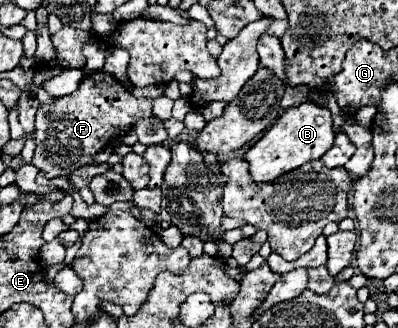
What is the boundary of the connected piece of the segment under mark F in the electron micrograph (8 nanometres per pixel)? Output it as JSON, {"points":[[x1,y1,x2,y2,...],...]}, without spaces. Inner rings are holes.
{"points":[[106,72,88,74,70,96,52,98,50,104,42,104,36,112,34,142,36,154,32,164,48,178,68,176,72,170,94,164,96,154,132,130,132,126,152,116,152,104,148,98,132,96,114,76]]}

